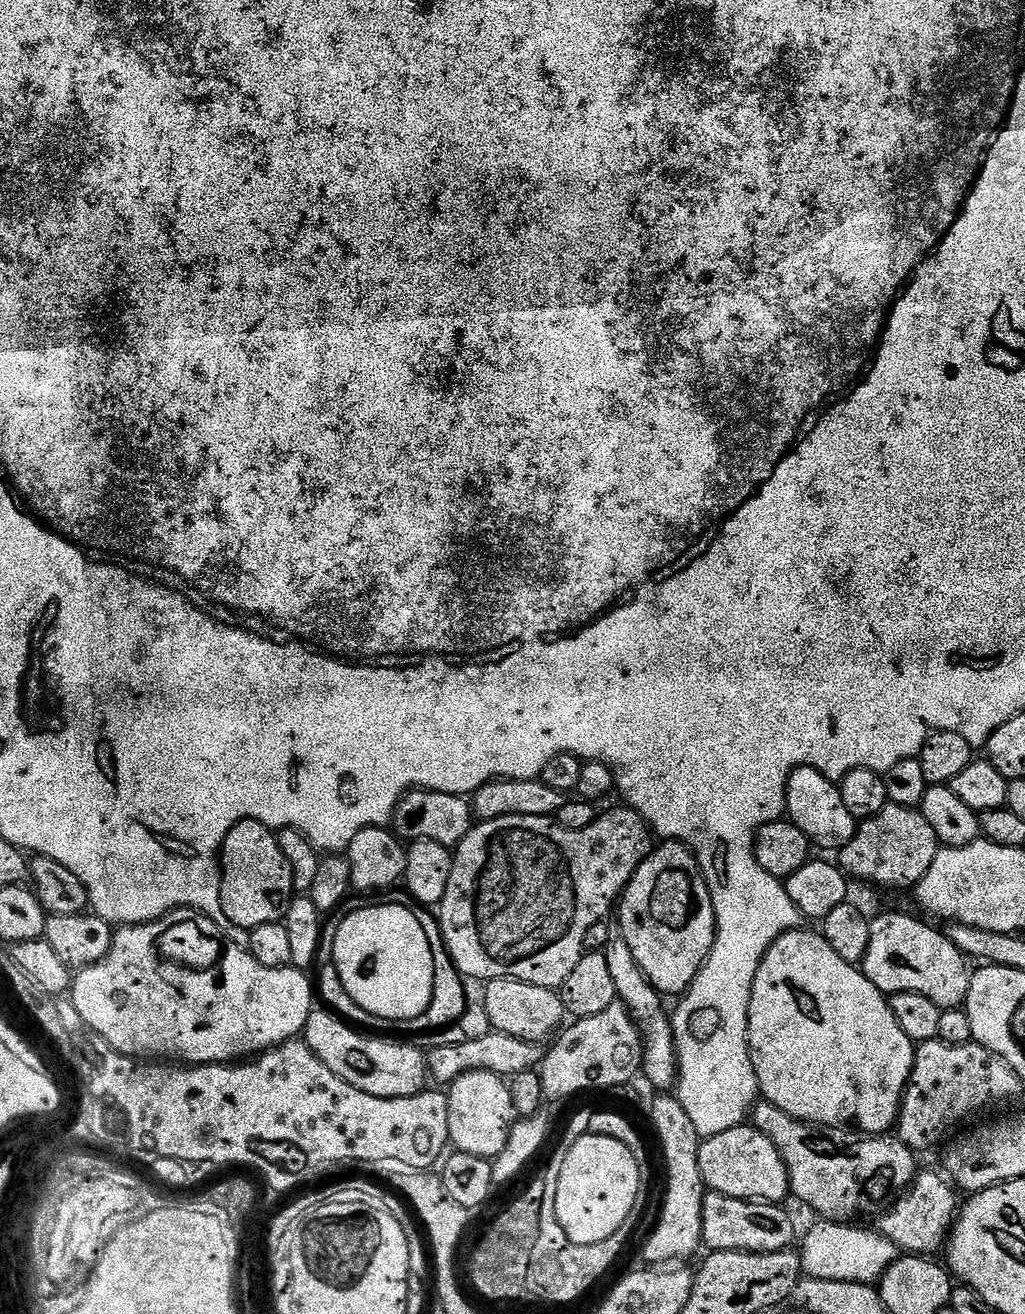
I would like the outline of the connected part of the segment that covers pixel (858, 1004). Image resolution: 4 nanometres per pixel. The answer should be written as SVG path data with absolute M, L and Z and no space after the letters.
M793 930L782 934L768 948L768 953L758 966L758 974L752 983L752 997L748 1007L748 1045L754 1062L754 1074L760 1083L760 1096L778 1110L786 1113L791 1120L801 1120L807 1124L821 1124L823 1128L847 1130L853 1124L861 1128L861 1133L868 1136L882 1136L891 1133L897 1127L900 1118L900 1102L904 1098L904 1090L908 1087L908 1079L912 1077L912 1067L916 1057L917 1045L906 1038L902 1026L898 1026L898 1018L894 1018L894 1010L889 997L864 977L863 971L855 964L842 962L838 954L834 954L830 942L819 932Z

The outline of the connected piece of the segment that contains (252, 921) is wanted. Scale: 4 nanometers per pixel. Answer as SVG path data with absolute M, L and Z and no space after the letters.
M243 820L228 831L218 857L222 914L234 926L254 929L279 924L294 897L292 871L278 846L276 832L257 820Z

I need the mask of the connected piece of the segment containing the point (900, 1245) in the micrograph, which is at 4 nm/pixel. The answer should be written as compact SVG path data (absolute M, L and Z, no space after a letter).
M921 1171L907 1192L879 1217L878 1230L904 1254L931 1257L945 1247L958 1215L957 1189L939 1171Z

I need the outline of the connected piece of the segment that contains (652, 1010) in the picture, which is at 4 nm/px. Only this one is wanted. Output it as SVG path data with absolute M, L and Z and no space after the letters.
M618 934L613 935L613 940L602 948L606 963L610 965L610 975L614 981L614 990L619 1003L628 1008L628 1012L640 1025L644 1034L644 1062L642 1065L643 1079L648 1079L656 1090L672 1090L678 1083L678 1065L676 1063L676 1039L672 1029L672 1017L669 1009L664 1009L665 997L642 974L642 966L634 962L634 953L630 946Z

